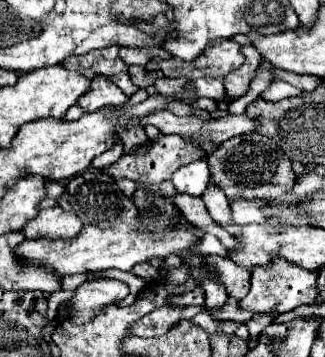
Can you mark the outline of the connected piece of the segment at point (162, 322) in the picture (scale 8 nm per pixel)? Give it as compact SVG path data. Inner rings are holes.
M188 306L180 308L158 308L150 314L146 314L142 320L132 324L130 332L134 336L142 338L152 338L152 336L162 336L170 330L170 326L178 324L180 320L192 320L194 316L202 312L203 306Z

